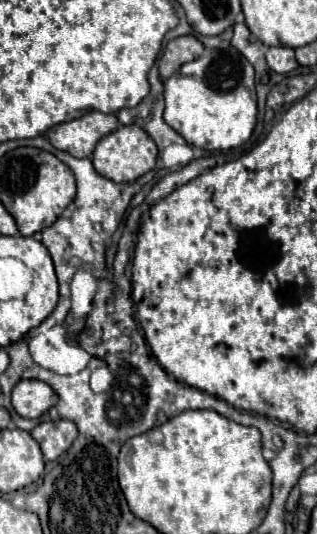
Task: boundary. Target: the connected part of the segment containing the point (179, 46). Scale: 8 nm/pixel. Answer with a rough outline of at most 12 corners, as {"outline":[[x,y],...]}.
{"outline":[[194,36],[170,40],[158,62],[160,80],[200,58],[204,46]]}

